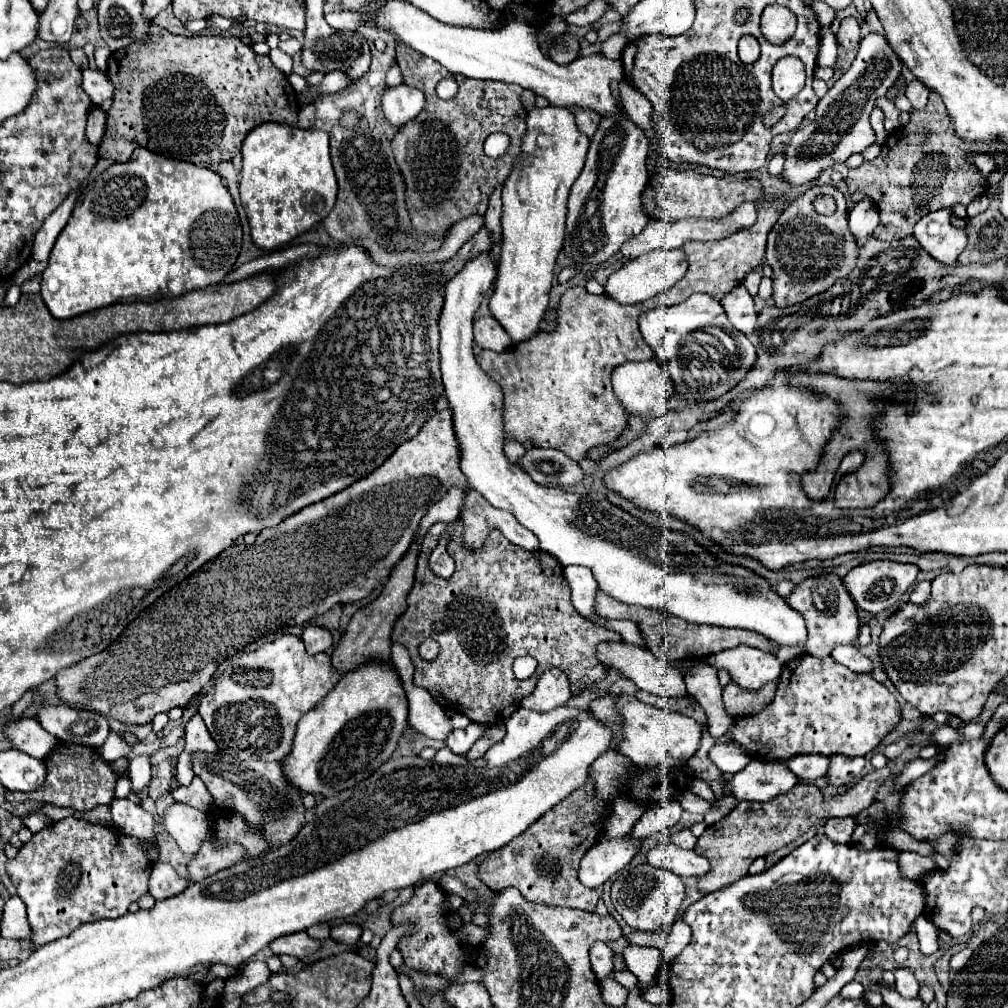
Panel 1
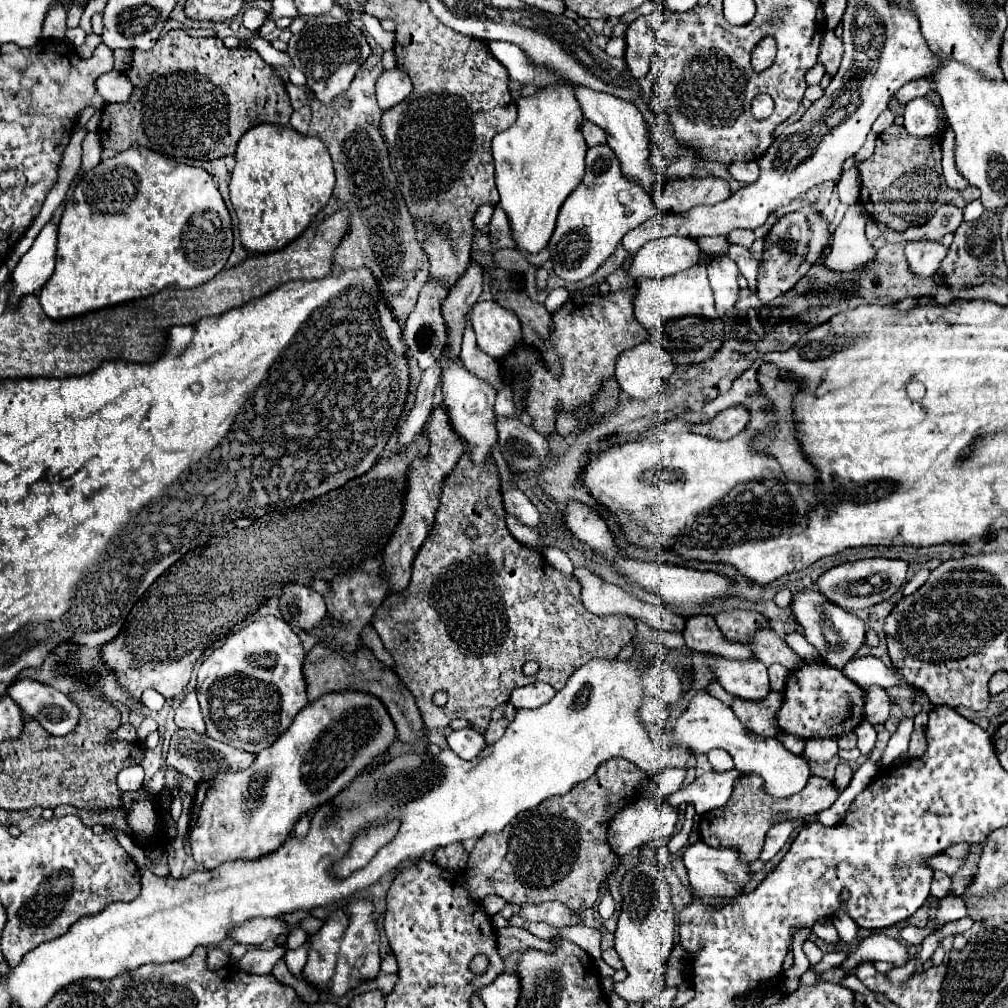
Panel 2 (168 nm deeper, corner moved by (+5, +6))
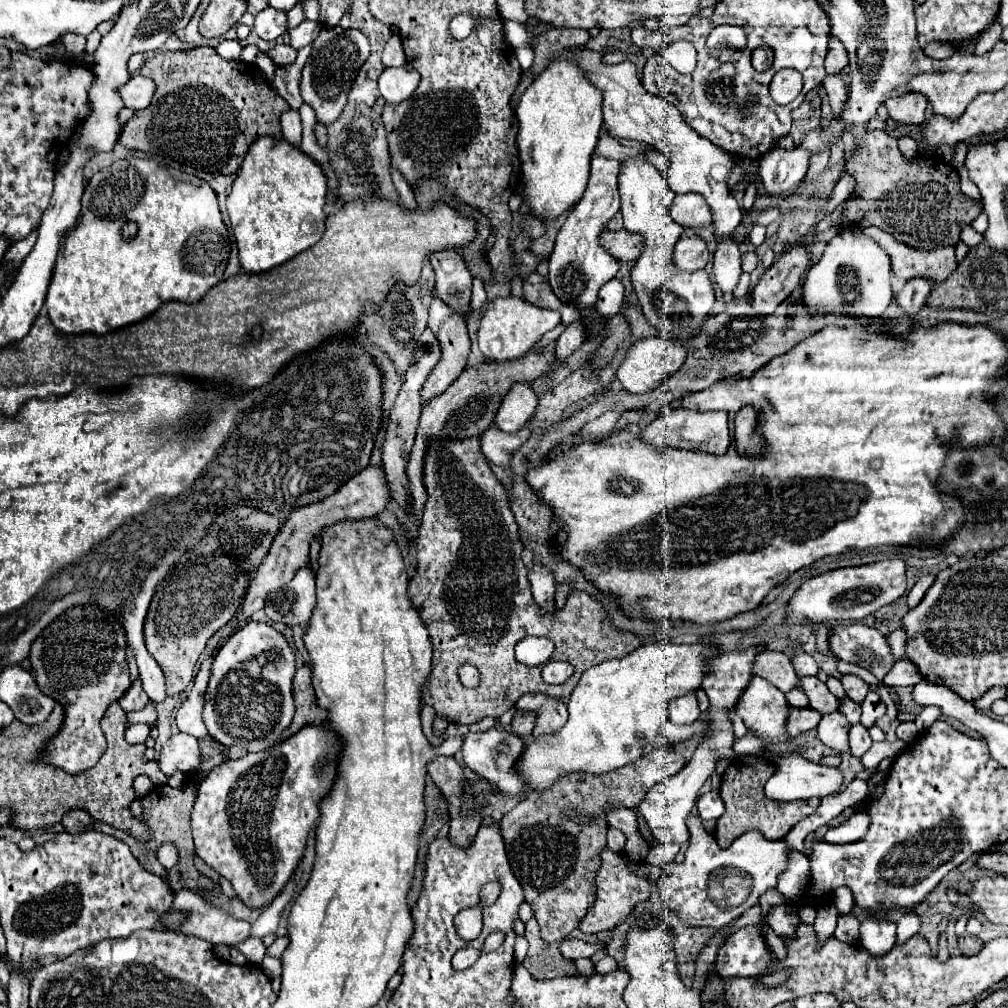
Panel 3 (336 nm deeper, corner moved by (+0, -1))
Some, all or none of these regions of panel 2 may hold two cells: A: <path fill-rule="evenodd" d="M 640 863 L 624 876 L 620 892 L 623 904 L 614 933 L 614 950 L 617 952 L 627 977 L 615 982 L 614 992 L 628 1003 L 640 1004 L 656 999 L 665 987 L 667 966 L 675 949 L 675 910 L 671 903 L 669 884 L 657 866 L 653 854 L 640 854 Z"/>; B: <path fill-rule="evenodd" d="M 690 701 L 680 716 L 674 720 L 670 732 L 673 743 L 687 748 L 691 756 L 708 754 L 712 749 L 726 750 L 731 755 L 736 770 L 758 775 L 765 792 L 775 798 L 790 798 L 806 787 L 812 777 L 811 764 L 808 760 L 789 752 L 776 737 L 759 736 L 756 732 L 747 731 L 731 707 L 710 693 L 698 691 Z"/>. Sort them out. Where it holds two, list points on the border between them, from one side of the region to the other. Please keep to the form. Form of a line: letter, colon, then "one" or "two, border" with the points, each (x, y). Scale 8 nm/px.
A: one
B: one

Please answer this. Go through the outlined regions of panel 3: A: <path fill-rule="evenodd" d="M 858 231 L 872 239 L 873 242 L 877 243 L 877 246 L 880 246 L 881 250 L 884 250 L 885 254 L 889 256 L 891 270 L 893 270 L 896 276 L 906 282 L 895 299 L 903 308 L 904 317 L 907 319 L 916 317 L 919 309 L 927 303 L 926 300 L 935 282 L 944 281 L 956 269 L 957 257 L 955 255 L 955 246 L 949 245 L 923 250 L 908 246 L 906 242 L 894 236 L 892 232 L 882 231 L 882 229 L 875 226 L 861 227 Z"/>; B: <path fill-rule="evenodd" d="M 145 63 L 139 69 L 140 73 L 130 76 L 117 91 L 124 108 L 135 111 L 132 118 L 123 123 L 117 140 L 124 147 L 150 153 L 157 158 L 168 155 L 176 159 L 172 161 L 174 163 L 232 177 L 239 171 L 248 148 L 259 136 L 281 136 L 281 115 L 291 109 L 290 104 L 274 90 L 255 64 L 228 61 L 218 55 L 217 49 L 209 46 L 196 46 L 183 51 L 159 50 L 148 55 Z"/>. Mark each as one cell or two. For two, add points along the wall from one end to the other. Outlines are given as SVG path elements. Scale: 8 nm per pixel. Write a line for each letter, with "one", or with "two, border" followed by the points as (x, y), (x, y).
A: two, border (906, 282), (917, 275), (928, 276), (934, 282)
B: two, border (138, 74), (142, 74), (152, 80), (154, 92), (147, 105), (135, 112)

